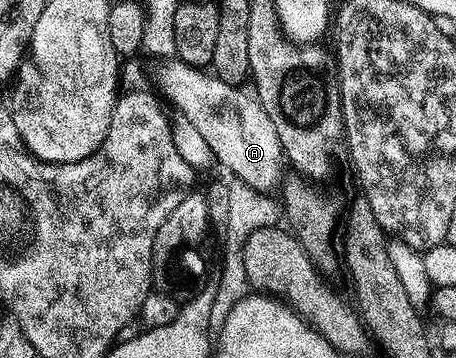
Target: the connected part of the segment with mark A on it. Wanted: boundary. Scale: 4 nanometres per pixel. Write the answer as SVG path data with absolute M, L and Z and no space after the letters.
M175 56L159 62L152 76L155 89L170 106L181 112L179 115L183 119L195 126L212 148L217 163L223 169L232 166L254 186L264 188L272 183L276 170L284 170L283 148L274 122L260 100L249 91L246 93L237 85L222 82L213 73L194 68Z

